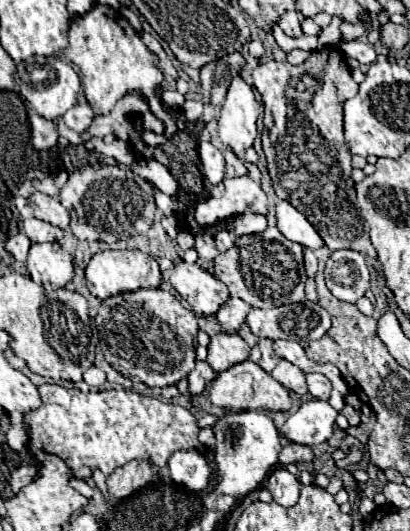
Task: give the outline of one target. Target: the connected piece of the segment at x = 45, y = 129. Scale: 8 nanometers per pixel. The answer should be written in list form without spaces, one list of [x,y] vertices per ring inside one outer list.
[[[31,111],[29,123],[31,123],[31,141],[37,151],[49,151],[49,149],[57,147],[59,133],[57,133],[57,125],[53,121],[45,121],[41,115]]]

